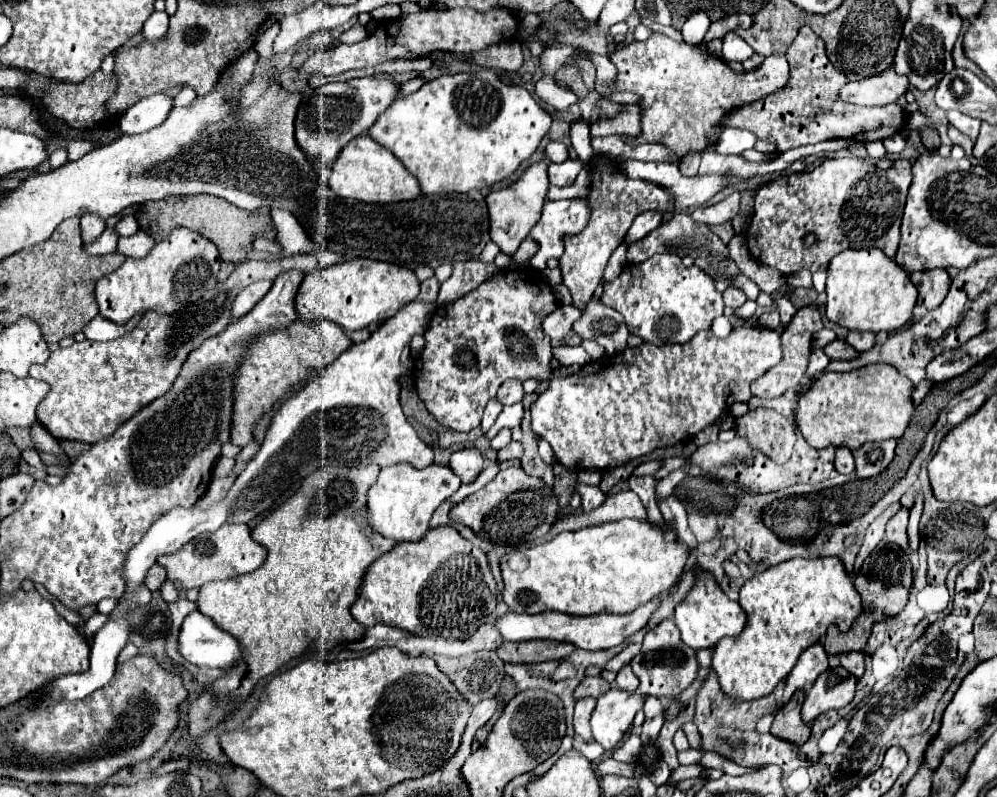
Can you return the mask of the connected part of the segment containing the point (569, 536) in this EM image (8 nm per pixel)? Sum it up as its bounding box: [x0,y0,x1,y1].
[501,519,689,615]

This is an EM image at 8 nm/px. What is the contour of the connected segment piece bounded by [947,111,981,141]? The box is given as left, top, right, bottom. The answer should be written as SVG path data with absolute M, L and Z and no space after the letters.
M949 111L947 119L949 119L949 123L951 123L955 129L959 129L963 135L971 137L973 141L977 139L977 135L979 135L979 125L981 125L979 119L967 117L967 115L959 113L959 111Z

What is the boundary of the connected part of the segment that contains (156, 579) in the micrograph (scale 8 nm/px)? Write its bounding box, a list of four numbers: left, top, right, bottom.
[145,565,165,591]

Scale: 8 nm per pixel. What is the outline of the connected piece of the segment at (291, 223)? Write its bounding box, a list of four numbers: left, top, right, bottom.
[271,209,315,257]

